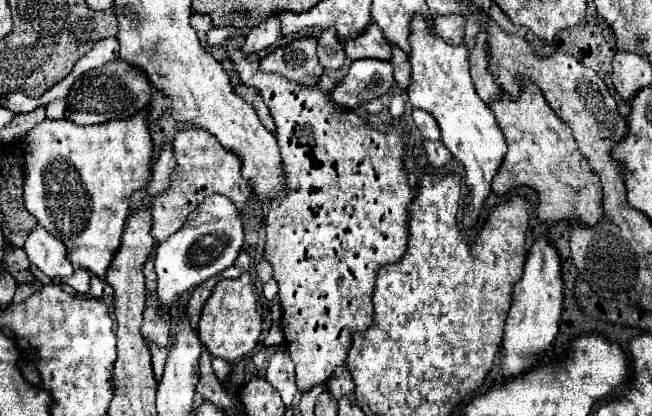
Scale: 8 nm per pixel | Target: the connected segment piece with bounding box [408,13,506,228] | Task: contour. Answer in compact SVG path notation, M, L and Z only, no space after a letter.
M414 15L410 21L410 55L408 63L412 69L412 79L408 85L408 101L416 109L428 111L440 125L442 143L450 149L450 153L464 165L466 169L466 185L469 191L470 215L462 218L463 226L475 227L480 217L480 207L490 193L490 181L494 171L498 171L504 155L506 155L506 141L502 131L486 107L478 97L472 77L470 77L470 63L468 63L468 49L464 45L452 47L444 39L434 33L434 19L424 19L422 15Z

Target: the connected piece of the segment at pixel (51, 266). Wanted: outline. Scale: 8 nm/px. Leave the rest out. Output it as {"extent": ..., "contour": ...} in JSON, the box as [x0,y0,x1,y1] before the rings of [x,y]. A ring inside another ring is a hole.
{"extent":[24,225,74,277],"contour":[[[36,225],[30,231],[24,243],[24,251],[28,259],[34,261],[34,265],[40,267],[40,271],[44,271],[44,275],[68,277],[74,273],[74,267],[68,259],[68,251],[64,243],[54,235],[46,233],[40,225]]]}

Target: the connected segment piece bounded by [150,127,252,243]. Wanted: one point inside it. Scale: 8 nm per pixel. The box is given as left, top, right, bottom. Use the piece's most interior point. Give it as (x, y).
(205, 168)

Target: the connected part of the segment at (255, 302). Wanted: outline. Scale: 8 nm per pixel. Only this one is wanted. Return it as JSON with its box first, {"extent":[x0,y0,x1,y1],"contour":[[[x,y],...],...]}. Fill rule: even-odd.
{"extent":[198,271,262,361],"contour":[[[246,271],[238,279],[222,279],[212,289],[208,301],[202,307],[202,317],[198,323],[200,341],[214,357],[234,361],[250,353],[260,337],[262,325],[262,297],[256,291],[252,275]]]}

